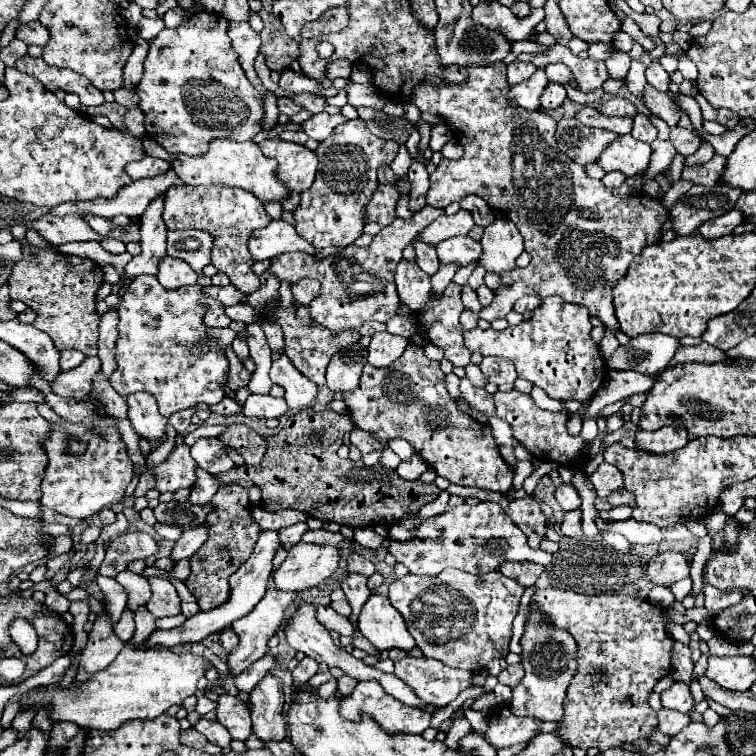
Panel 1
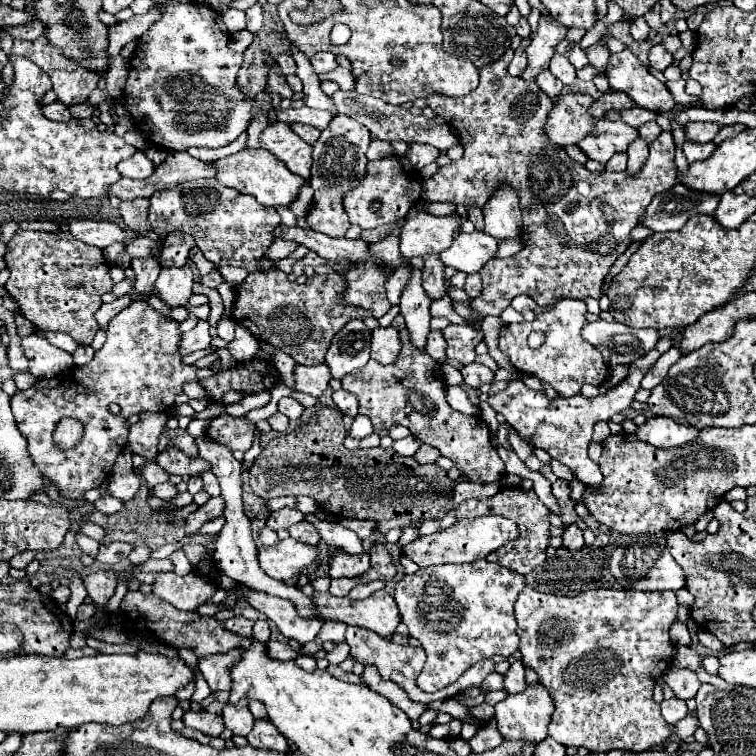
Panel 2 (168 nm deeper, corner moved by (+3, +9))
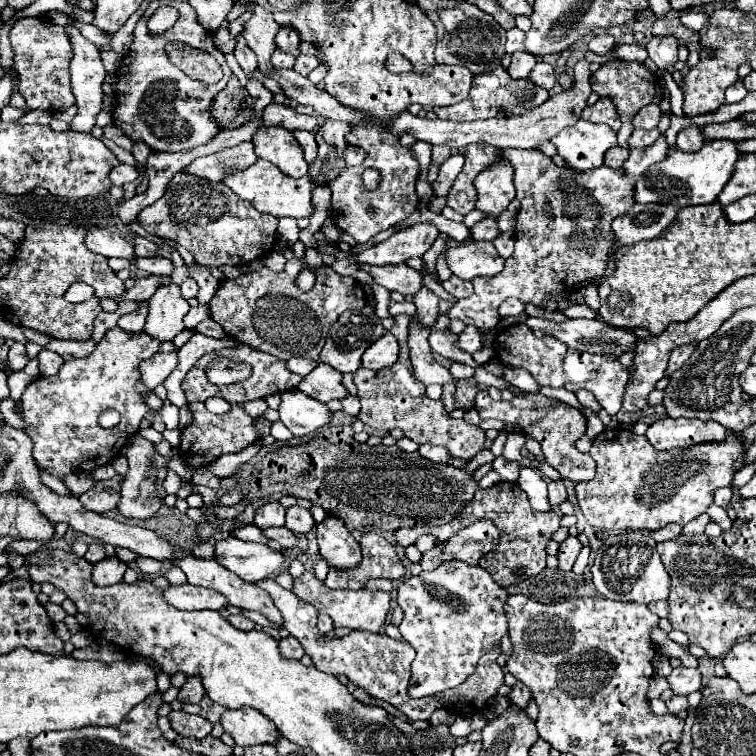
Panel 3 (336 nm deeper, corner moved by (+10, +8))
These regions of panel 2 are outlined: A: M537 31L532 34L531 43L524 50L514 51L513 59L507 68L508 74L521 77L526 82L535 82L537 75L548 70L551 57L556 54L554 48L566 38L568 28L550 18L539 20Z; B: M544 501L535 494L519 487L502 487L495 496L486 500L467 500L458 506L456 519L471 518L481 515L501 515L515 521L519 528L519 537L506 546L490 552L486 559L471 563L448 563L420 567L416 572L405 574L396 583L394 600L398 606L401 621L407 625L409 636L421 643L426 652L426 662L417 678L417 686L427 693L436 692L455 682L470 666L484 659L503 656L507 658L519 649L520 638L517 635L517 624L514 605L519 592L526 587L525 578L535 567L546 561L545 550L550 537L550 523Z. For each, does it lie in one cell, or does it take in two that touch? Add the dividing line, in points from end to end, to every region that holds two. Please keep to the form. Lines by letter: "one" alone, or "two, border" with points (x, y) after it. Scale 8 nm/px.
A: two, border (525, 50), (527, 65), (519, 74), (520, 76)
B: two, border (486, 559), (504, 565), (523, 576)

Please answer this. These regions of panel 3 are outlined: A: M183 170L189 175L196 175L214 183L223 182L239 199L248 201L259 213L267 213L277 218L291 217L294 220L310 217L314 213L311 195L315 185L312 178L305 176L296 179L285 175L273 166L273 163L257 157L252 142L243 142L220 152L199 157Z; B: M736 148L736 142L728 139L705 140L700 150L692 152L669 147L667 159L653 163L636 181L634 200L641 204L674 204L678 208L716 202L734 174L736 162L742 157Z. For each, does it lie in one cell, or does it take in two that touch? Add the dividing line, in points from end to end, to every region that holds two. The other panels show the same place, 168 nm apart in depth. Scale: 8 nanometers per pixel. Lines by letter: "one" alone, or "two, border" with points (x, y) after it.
A: two, border (259, 158), (247, 167), (234, 170), (223, 182)
B: one

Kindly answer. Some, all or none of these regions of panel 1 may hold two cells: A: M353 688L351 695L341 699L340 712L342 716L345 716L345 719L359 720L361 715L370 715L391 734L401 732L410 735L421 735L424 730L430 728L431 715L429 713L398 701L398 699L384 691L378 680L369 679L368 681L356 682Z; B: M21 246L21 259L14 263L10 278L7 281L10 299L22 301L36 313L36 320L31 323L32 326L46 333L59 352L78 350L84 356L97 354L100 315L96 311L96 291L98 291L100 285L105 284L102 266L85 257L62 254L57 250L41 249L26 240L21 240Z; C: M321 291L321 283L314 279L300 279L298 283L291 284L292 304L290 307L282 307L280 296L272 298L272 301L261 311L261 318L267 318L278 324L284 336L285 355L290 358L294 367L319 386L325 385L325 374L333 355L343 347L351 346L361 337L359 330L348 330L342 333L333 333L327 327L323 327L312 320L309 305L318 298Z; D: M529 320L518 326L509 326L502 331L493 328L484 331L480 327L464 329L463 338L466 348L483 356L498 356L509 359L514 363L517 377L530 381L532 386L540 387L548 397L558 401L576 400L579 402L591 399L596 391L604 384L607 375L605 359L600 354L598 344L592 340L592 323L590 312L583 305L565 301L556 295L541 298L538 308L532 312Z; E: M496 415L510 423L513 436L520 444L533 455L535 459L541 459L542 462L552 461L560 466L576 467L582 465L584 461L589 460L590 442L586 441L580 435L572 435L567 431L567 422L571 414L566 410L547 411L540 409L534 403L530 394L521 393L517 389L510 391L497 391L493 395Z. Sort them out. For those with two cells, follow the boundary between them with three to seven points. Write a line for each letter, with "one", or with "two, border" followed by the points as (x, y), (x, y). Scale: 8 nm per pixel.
A: one
B: one
C: one
D: one
E: one

